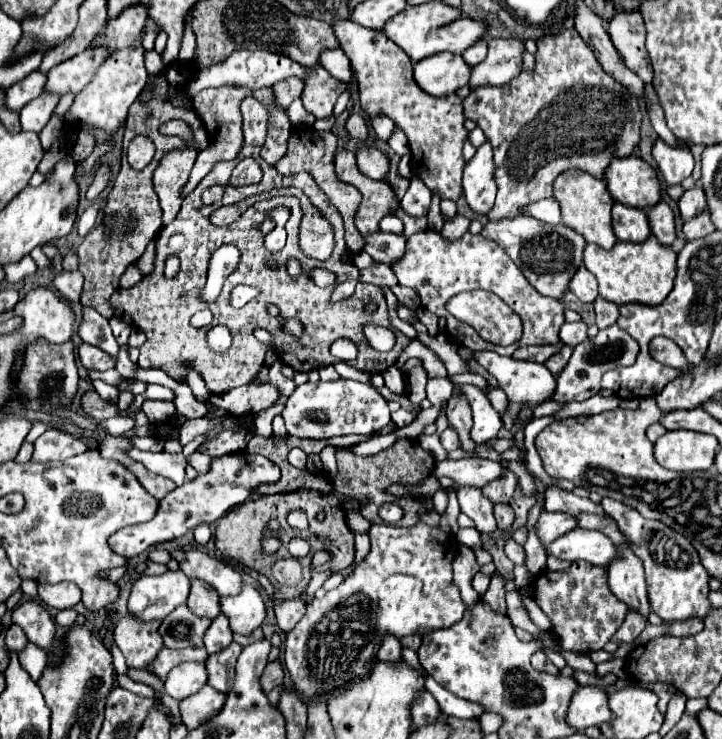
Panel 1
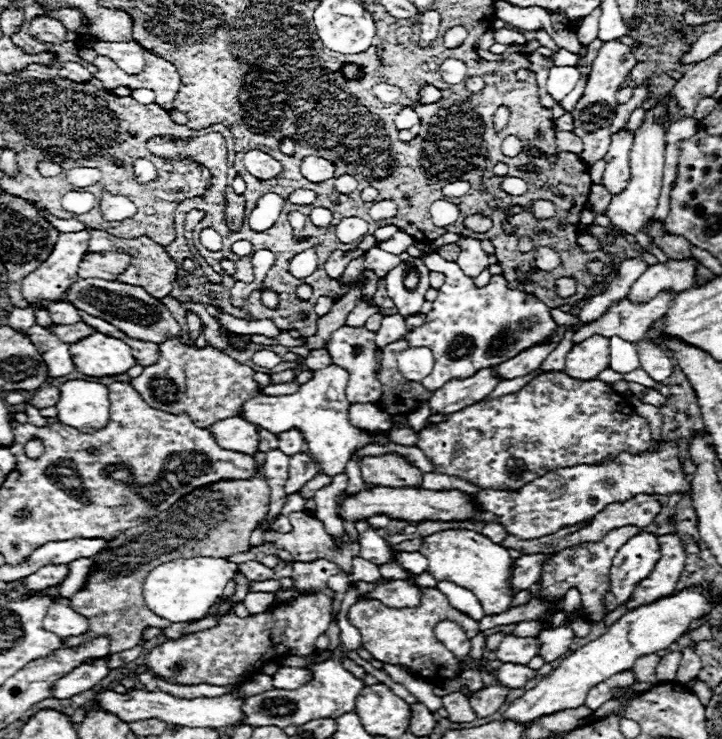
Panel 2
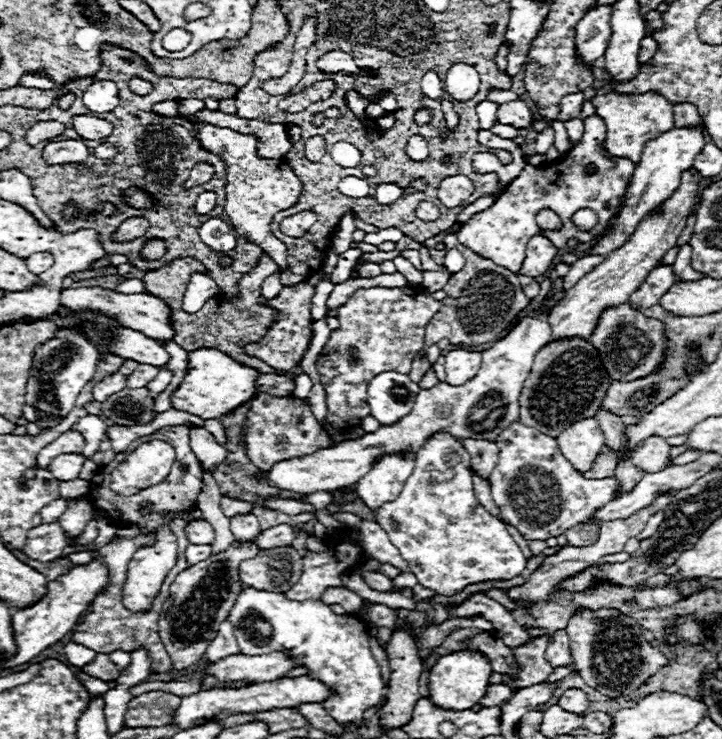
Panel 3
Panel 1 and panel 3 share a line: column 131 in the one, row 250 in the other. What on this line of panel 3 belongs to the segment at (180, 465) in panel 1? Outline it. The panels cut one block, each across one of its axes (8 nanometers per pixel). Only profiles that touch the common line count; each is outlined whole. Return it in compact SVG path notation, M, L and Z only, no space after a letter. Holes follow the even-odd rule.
M448 250L448 252L446 252L446 258L444 258L444 268L446 268L450 274L454 274L454 272L458 272L462 266L464 266L464 256L462 256L458 250Z

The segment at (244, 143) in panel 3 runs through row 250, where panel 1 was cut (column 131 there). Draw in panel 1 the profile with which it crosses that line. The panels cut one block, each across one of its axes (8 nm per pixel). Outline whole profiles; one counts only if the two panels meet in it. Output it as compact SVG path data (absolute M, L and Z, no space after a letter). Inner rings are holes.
M130 264L128 268L126 268L126 272L120 276L120 288L132 288L140 278L142 278L142 274L138 274L140 270L134 266L134 264Z

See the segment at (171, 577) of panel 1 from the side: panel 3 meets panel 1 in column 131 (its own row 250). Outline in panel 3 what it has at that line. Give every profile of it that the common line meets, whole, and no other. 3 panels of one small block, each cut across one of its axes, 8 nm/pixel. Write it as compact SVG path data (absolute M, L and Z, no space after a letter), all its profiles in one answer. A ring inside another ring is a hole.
M688 126L688 128L672 128L670 132L660 134L658 138L650 140L646 148L642 150L642 158L636 164L634 176L630 180L624 206L614 222L614 228L602 236L602 240L596 244L592 254L610 254L612 250L620 248L628 236L634 232L634 228L640 224L640 220L654 210L658 204L662 204L666 198L672 196L672 192L680 186L680 176L686 172L694 160L696 154L700 154L700 148L704 148L706 140L706 128L704 126Z

